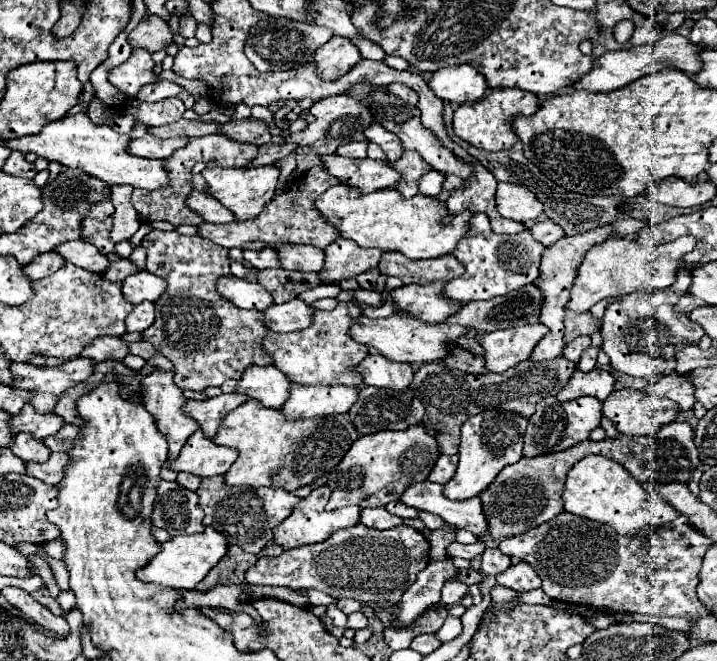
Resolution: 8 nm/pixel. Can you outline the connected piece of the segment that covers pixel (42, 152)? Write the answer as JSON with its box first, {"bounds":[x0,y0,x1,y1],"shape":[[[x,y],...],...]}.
{"bounds":[6,112,168,190],"shape":[[[84,112],[50,122],[42,128],[40,134],[8,140],[6,146],[12,150],[36,152],[46,160],[56,160],[70,168],[82,168],[86,174],[96,176],[112,186],[116,184],[130,184],[142,190],[158,190],[168,186],[168,170],[164,170],[164,160],[158,158],[136,158],[128,154],[128,142],[132,138],[128,134],[120,134],[110,126],[96,126]]]}

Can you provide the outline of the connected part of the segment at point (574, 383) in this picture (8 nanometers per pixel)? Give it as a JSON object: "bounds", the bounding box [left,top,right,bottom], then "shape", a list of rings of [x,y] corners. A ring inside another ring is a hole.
{"bounds":[556,368,614,402],"shape":[[[576,368],[572,372],[572,378],[564,386],[564,390],[556,394],[556,398],[560,402],[568,402],[580,396],[594,396],[604,402],[612,390],[614,390],[614,378],[606,370],[594,368],[592,372],[582,372]]]}

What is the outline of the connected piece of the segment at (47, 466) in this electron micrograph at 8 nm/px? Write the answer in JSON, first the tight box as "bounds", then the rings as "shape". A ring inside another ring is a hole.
{"bounds":[26,452,70,484],"shape":[[[66,452],[60,454],[52,454],[52,458],[44,464],[36,464],[36,462],[26,462],[26,474],[40,478],[48,484],[60,484],[64,478],[64,470],[68,466],[70,458]]]}

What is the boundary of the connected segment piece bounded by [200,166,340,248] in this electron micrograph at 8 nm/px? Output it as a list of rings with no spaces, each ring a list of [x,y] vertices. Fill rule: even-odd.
[[[314,166],[312,170],[302,174],[290,190],[278,194],[272,202],[268,202],[262,214],[252,218],[252,222],[232,222],[232,224],[202,222],[200,236],[224,248],[242,248],[246,242],[264,242],[270,248],[278,248],[282,244],[310,244],[316,248],[326,248],[328,244],[332,244],[332,240],[338,238],[338,234],[334,226],[328,226],[328,222],[320,218],[320,212],[316,210],[314,200],[316,196],[320,196],[320,192],[326,192],[330,186],[336,186],[338,182],[340,180],[332,178],[332,174],[324,170],[324,166]]]

